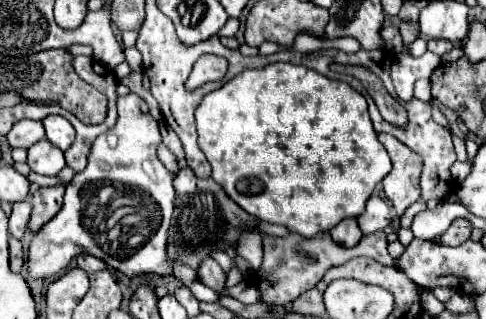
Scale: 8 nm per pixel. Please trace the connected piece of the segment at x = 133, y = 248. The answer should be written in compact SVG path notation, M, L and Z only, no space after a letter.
M128 93L126 97L120 97L118 99L118 121L116 125L106 131L104 135L98 135L96 137L96 143L92 143L90 147L90 155L88 155L88 165L82 173L76 173L74 179L68 183L66 187L66 195L64 195L64 205L60 209L60 213L48 221L34 237L32 237L32 243L30 243L30 251L28 251L28 273L32 279L48 279L60 271L64 271L70 263L70 259L74 255L80 255L80 253L90 253L102 261L106 261L108 267L116 269L116 271L122 271L124 275L128 277L136 277L136 275L142 275L142 273L156 273L160 277L168 277L172 275L172 263L168 259L168 253L166 253L166 247L168 247L168 227L170 227L170 217L174 210L175 190L173 187L173 177L164 169L164 165L160 163L160 159L156 157L156 149L158 145L162 143L160 139L160 131L158 131L158 121L148 113L148 107L146 107L146 101L134 93Z

